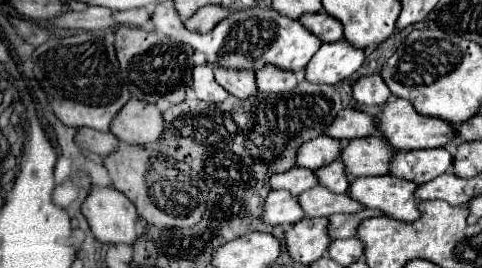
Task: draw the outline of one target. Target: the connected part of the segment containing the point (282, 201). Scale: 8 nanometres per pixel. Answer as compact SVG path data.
M272 190L258 218L270 226L292 226L294 222L304 218L304 212L302 208L298 208L296 196L292 196L290 192Z

